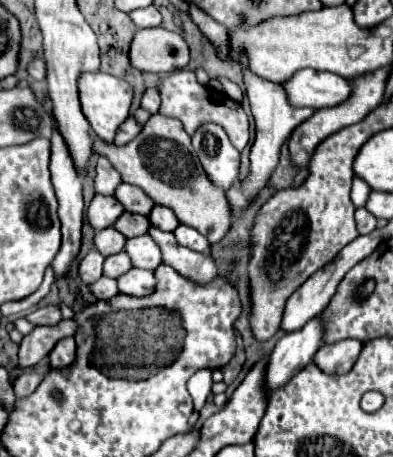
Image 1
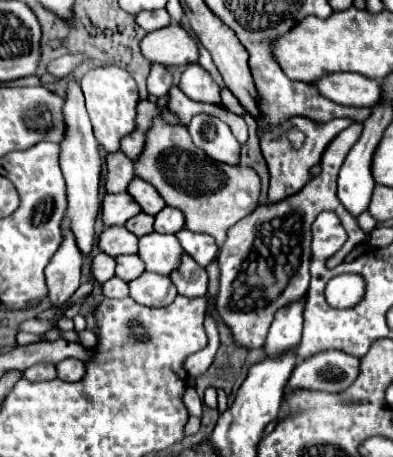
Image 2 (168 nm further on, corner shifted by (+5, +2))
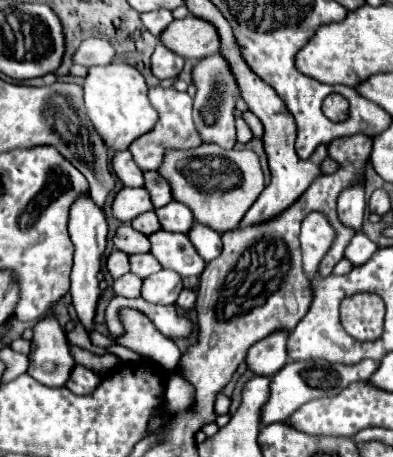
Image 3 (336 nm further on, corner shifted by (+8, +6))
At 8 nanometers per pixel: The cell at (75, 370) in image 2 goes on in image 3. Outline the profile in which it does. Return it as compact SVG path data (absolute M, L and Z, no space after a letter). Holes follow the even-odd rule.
M74 366L66 388L68 388L70 392L74 392L74 394L86 396L86 394L92 394L92 392L98 388L98 384L100 384L100 378L98 378L90 368Z

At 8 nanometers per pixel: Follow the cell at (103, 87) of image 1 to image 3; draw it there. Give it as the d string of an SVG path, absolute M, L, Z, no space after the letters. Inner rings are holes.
M114 62L108 66L92 66L84 78L84 100L90 120L108 148L126 150L136 138L150 132L158 120L156 110L148 100L148 86L144 76L130 64Z

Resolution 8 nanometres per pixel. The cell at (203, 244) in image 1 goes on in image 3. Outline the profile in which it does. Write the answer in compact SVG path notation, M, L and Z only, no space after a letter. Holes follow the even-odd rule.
M196 222L196 226L192 226L188 236L190 236L194 248L198 250L198 254L204 256L206 262L210 262L210 260L214 260L218 256L218 250L222 246L222 240L220 240L222 234L220 232Z

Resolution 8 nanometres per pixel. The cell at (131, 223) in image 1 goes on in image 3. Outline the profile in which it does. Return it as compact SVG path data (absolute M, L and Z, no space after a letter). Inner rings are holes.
M154 210L140 214L140 216L134 218L130 224L132 224L132 228L136 228L138 232L142 232L142 234L146 234L146 236L150 236L150 232L158 232L158 230L162 230L162 226L160 226L158 216L156 216Z

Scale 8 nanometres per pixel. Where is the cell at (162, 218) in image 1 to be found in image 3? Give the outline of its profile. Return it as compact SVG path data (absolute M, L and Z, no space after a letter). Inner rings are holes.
M170 202L162 208L156 210L158 218L160 218L160 224L164 230L170 230L170 232L188 232L188 228L192 228L194 224L194 216L192 216L192 210L188 206L184 206L182 202Z

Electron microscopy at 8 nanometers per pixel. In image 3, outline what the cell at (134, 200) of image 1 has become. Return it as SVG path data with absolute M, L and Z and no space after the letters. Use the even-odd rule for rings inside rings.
M144 172L144 180L146 180L146 190L152 196L154 208L160 208L168 202L172 202L172 188L170 182L166 178L160 176L160 172Z

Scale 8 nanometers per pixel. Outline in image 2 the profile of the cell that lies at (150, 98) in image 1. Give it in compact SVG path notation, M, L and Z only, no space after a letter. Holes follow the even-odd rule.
M157 64L151 66L151 74L147 78L147 90L151 96L157 96L157 98L165 96L171 84L173 84L173 76L171 72L167 72L165 66L157 66Z

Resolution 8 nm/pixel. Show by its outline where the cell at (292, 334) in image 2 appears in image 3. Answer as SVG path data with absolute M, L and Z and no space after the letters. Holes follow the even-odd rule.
M286 332L270 334L268 338L256 342L246 356L246 368L256 376L274 376L286 362Z

